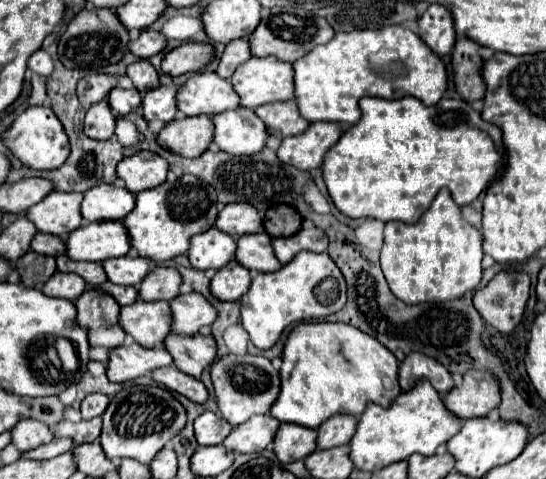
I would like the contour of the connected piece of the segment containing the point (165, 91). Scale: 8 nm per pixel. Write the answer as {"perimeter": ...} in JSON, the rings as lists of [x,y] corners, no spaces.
{"perimeter":[[[165,84],[159,88],[153,88],[143,94],[143,104],[141,104],[141,114],[145,120],[163,120],[171,122],[177,118],[177,86],[175,84]]]}

